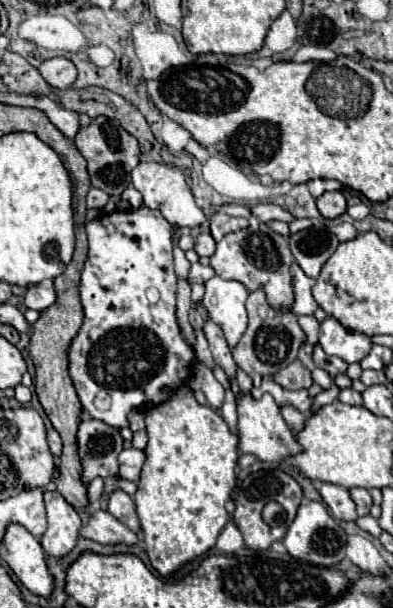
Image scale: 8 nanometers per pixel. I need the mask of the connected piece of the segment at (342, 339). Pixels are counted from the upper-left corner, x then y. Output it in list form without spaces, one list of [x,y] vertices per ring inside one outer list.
[[[328,316],[324,322],[320,322],[318,344],[324,348],[326,354],[338,356],[338,358],[342,358],[348,364],[360,362],[362,358],[366,358],[366,354],[372,348],[370,338],[366,334],[352,332],[352,330],[344,328],[332,316]]]

